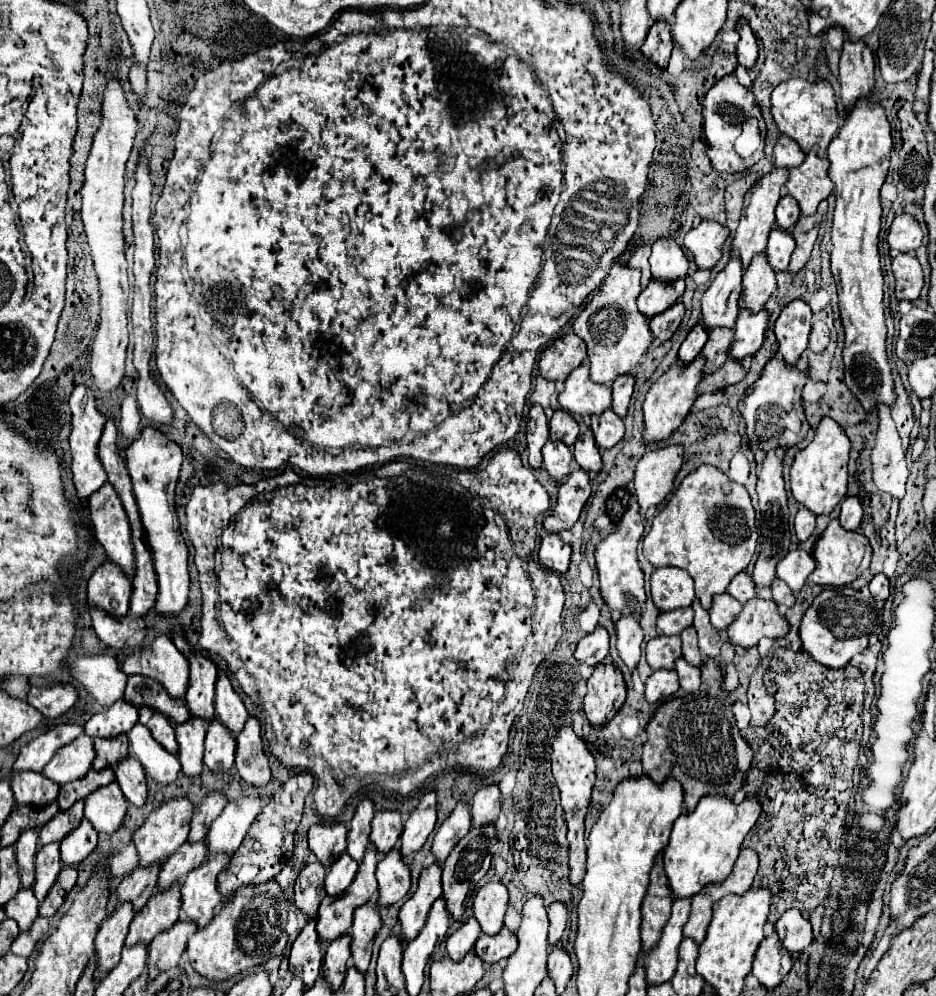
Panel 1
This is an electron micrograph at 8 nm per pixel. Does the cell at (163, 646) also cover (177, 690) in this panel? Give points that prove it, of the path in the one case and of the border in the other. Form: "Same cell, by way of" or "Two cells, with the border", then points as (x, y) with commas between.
Same cell, by way of (168, 668)

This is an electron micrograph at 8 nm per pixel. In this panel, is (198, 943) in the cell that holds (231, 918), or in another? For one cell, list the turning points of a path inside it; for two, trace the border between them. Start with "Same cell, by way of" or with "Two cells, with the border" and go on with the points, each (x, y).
Same cell, by way of (212, 942)

